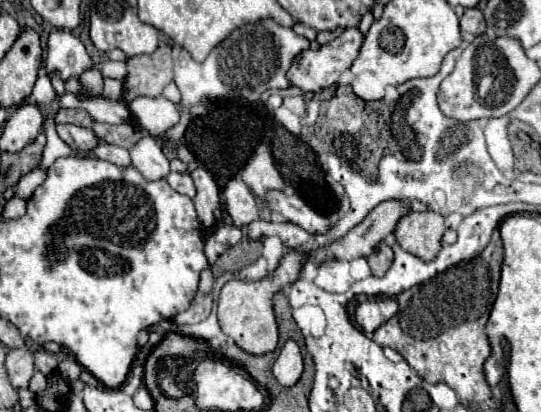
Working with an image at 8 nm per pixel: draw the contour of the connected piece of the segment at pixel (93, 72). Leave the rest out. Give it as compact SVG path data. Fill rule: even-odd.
M89 68L79 76L81 96L83 98L99 98L103 94L103 76L97 68Z

